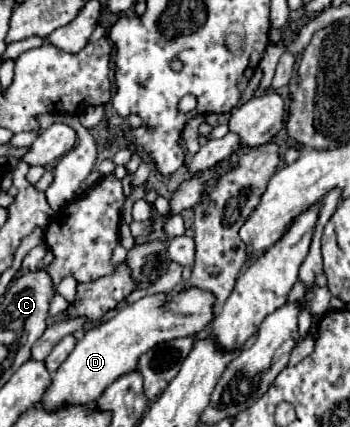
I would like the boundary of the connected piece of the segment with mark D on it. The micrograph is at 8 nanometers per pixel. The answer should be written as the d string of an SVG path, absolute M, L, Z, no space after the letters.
M181 287L169 293L147 295L123 309L117 309L117 313L105 323L85 331L73 353L53 375L53 383L41 399L41 407L53 411L65 405L93 403L115 379L135 371L139 357L151 347L179 337L197 335L213 317L215 295L211 295L211 291L199 291L199 287Z

